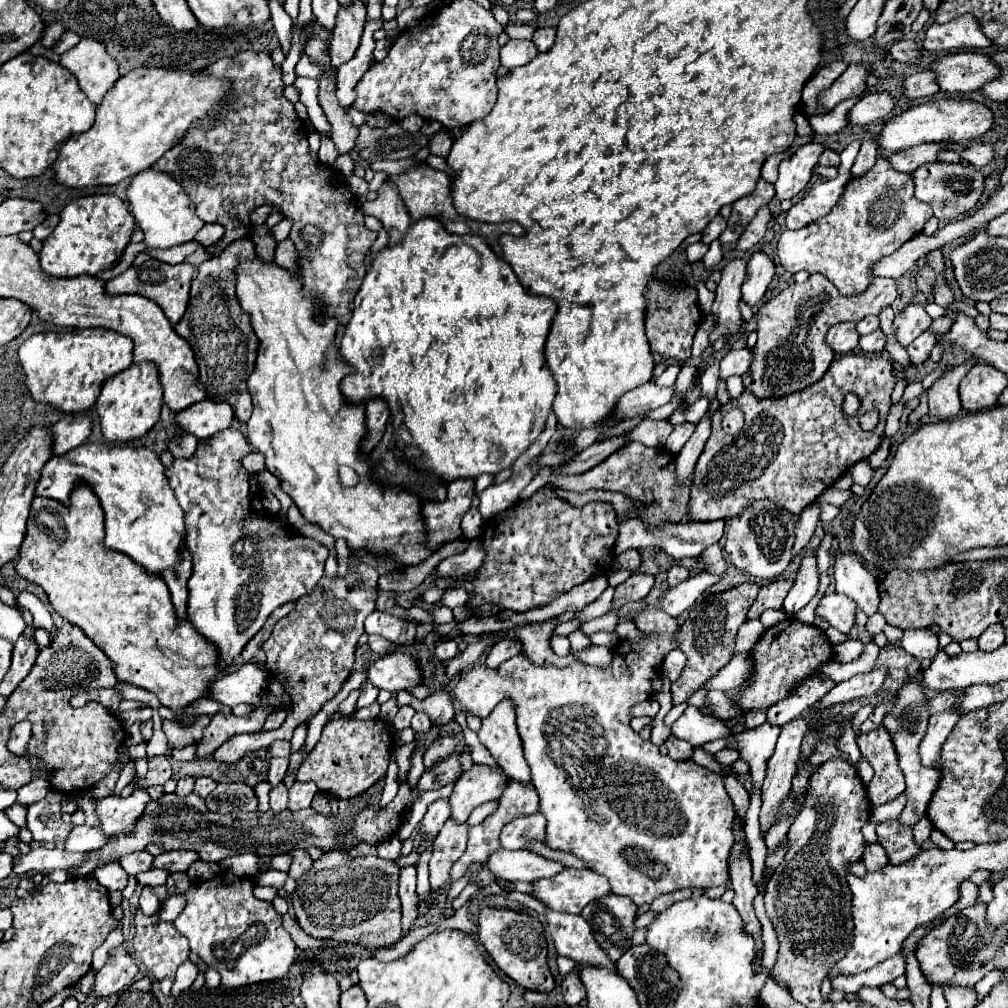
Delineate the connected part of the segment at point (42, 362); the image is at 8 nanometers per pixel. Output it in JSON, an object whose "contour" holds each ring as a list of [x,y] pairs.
{"contour":[[[89,328],[35,334],[19,348],[19,360],[33,400],[51,404],[67,414],[79,414],[93,408],[107,378],[129,368],[133,362],[132,351],[133,342],[127,336],[113,330]]]}

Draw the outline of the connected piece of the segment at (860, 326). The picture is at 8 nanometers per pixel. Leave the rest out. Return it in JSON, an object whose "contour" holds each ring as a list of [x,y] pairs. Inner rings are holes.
{"contour":[[[865,316],[861,322],[857,322],[857,332],[863,334],[871,334],[879,328],[879,318],[877,316]]]}

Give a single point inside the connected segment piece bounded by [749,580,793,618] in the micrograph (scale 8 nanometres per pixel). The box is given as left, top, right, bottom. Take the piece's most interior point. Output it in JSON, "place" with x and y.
{"place":[771,596]}

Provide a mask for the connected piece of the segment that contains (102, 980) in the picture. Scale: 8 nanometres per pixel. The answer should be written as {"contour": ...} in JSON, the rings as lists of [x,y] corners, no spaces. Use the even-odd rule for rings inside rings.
{"contour":[[[123,946],[117,948],[105,962],[105,966],[95,974],[95,984],[91,990],[91,996],[95,998],[109,998],[113,994],[119,994],[125,986],[133,984],[139,968],[133,962],[129,954],[125,954]]]}

